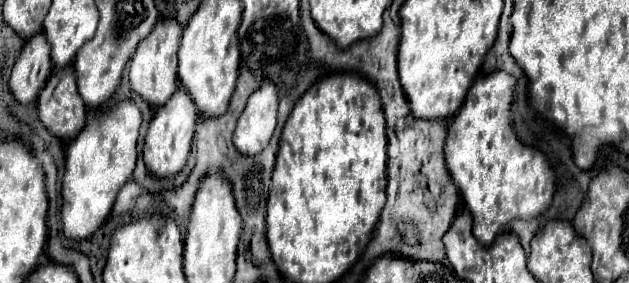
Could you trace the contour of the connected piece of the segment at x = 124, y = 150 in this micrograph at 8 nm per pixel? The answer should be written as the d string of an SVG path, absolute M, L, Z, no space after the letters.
M122 100L114 108L102 108L92 114L92 120L84 124L76 138L70 140L66 148L66 172L62 180L62 224L68 238L88 238L110 214L118 190L132 178L136 166L136 140L140 130L142 114L132 100Z

